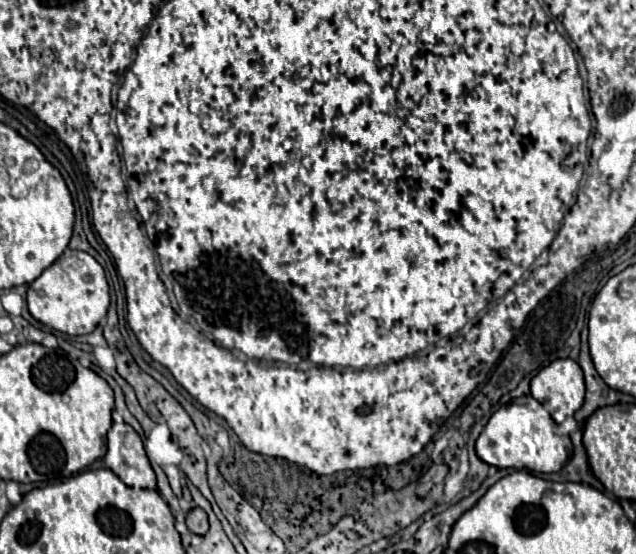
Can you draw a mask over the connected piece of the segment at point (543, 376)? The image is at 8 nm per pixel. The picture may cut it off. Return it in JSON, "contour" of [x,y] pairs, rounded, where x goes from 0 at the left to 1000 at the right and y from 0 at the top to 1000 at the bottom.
{"contour":[[[898,646],[866,653],[835,686],[835,711],[860,733],[869,758],[882,765],[917,733],[920,686],[914,661]]]}

